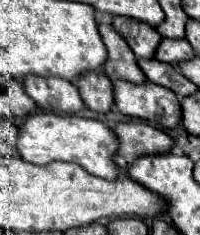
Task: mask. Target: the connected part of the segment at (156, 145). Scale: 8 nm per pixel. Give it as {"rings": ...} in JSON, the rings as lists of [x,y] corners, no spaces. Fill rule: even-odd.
{"rings":[[[119,122],[113,132],[119,140],[117,164],[121,170],[127,170],[137,156],[169,152],[173,146],[173,140],[163,130],[147,122]]]}

